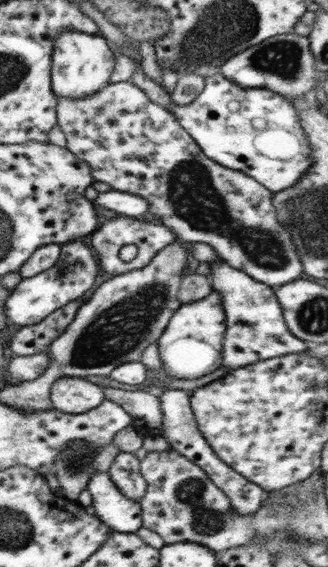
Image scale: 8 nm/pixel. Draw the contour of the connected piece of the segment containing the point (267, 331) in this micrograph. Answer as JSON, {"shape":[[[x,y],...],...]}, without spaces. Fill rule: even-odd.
{"shape":[[[220,258],[218,261],[208,264],[211,264],[211,274],[208,275],[211,280],[210,286],[214,292],[220,294],[227,324],[223,338],[223,356],[220,368],[228,369],[229,373],[231,370],[254,364],[254,362],[302,352],[311,347],[308,342],[296,338],[290,332],[278,303],[275,288],[258,282],[246,273],[230,267]]]}

